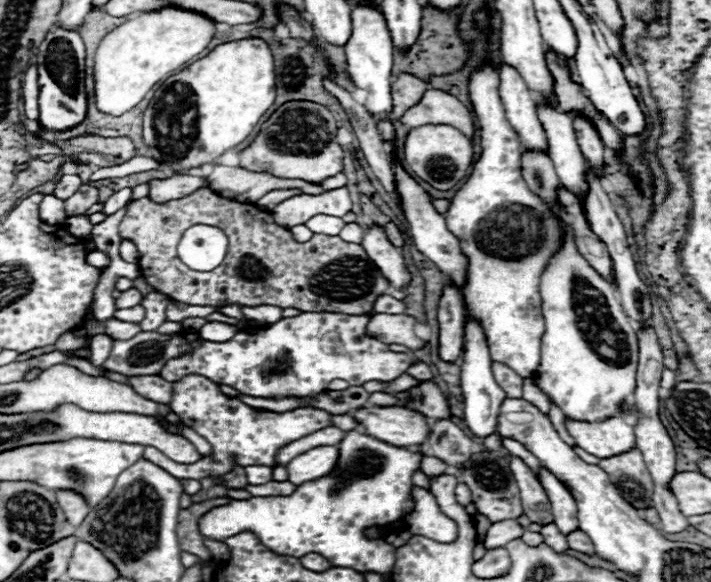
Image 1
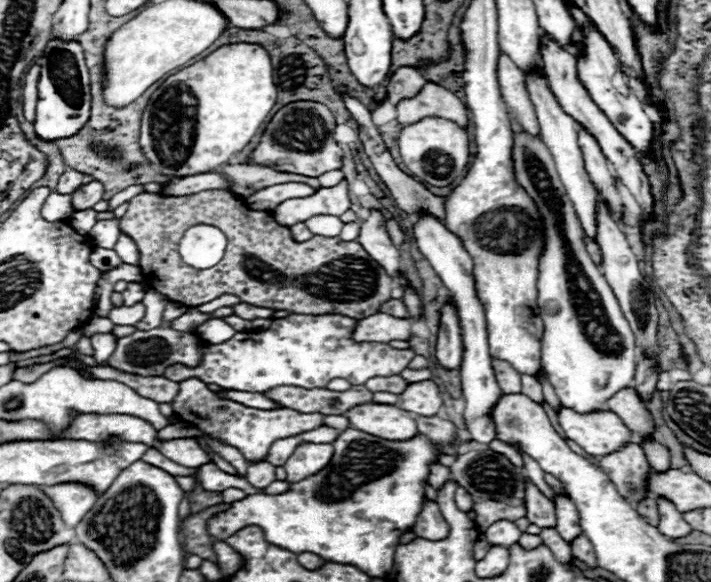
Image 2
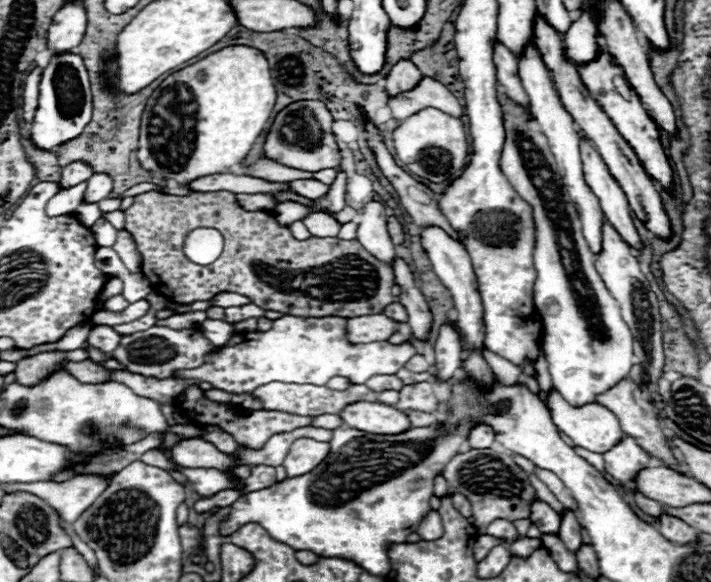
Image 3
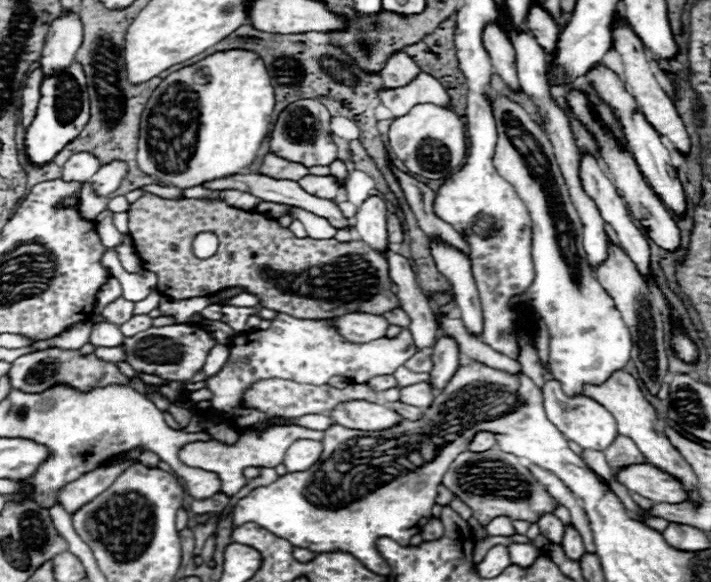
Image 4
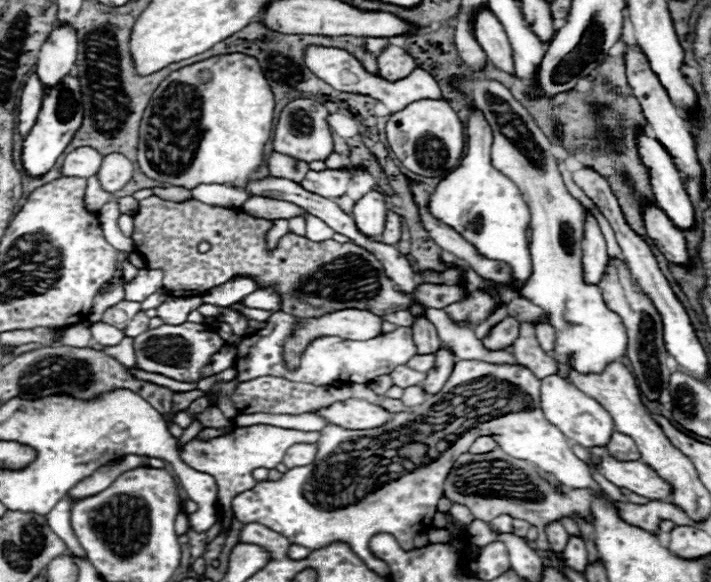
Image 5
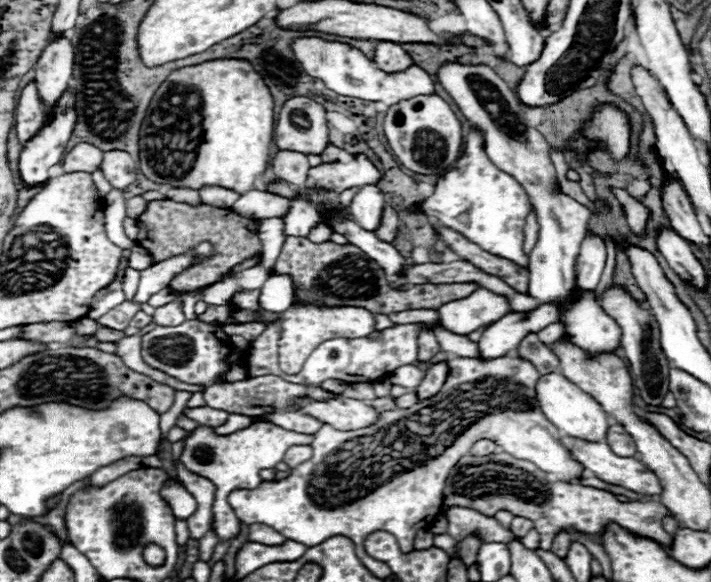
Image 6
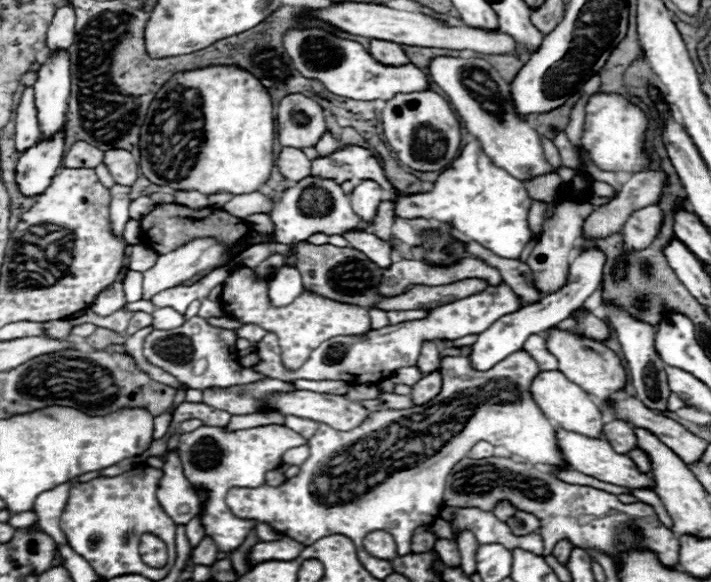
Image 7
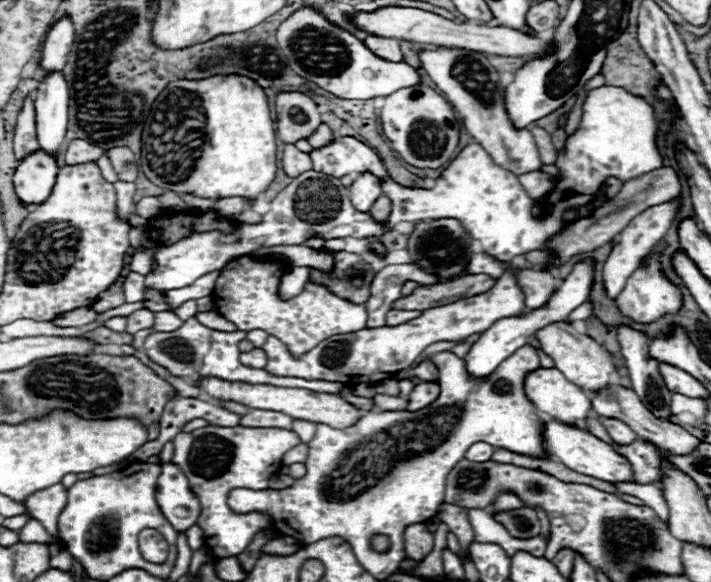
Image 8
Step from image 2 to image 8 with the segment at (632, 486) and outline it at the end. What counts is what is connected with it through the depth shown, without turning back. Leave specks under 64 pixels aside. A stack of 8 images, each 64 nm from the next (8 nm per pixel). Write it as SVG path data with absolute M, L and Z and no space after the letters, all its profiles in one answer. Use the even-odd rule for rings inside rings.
M602 418L602 426L606 428L606 432L610 434L610 438L616 444L632 444L634 440L638 440L640 436L636 432L632 432L632 428L628 428L628 424L624 424L622 420L606 420Z

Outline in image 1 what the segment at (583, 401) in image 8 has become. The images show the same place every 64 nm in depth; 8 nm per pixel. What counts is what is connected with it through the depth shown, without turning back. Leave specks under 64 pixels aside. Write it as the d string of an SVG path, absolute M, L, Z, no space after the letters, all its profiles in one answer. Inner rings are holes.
M622 416L606 420L602 424L566 420L566 428L576 444L596 458L610 458L636 448L634 428Z

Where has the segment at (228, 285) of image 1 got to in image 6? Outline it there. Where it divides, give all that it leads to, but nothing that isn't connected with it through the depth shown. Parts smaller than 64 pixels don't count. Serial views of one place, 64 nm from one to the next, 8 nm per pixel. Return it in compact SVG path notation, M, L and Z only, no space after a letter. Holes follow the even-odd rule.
M150 200L146 204L146 210L138 216L136 222L138 222L136 244L146 248L152 254L156 264L172 256L184 254L188 250L194 250L198 242L210 242L214 246L212 258L192 264L188 270L176 274L170 280L170 288L178 292L190 292L190 290L212 286L220 282L234 266L242 264L244 260L256 254L262 254L262 242L258 238L258 222L236 214L230 208L216 208L206 204L190 206L172 200ZM288 236L272 266L272 274L290 274L294 284L294 302L320 304L320 306L356 306L374 314L390 314L400 310L434 308L452 300L462 300L476 290L476 284L420 284L408 290L390 288L384 270L352 244L322 242L314 244L308 238Z

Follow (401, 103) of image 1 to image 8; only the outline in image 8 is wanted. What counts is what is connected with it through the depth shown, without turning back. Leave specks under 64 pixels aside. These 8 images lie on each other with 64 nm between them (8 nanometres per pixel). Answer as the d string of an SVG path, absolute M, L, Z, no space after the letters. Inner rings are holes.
M368 36L364 40L364 44L370 48L372 54L380 56L382 60L388 60L388 62L402 62L404 60L398 40L380 40L380 36Z

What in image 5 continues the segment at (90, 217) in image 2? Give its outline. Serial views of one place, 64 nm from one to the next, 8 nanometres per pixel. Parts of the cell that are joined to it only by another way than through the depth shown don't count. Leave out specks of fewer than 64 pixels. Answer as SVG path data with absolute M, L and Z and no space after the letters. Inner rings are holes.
M96 176L88 178L86 192L84 192L84 206L86 206L86 210L90 210L90 212L96 214L96 212L98 212L98 210L100 210L100 208L110 200L110 198L112 198L110 194L102 192L102 188L100 188Z

